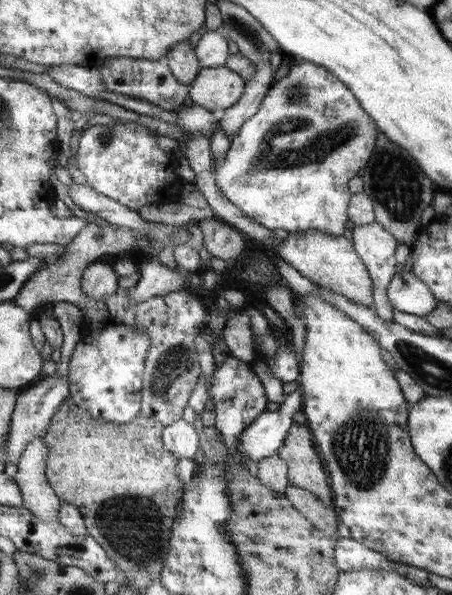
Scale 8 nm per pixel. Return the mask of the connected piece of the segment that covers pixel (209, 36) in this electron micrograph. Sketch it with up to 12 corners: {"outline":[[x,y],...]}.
{"outline":[[206,30],[194,48],[201,67],[224,66],[227,37]]}

